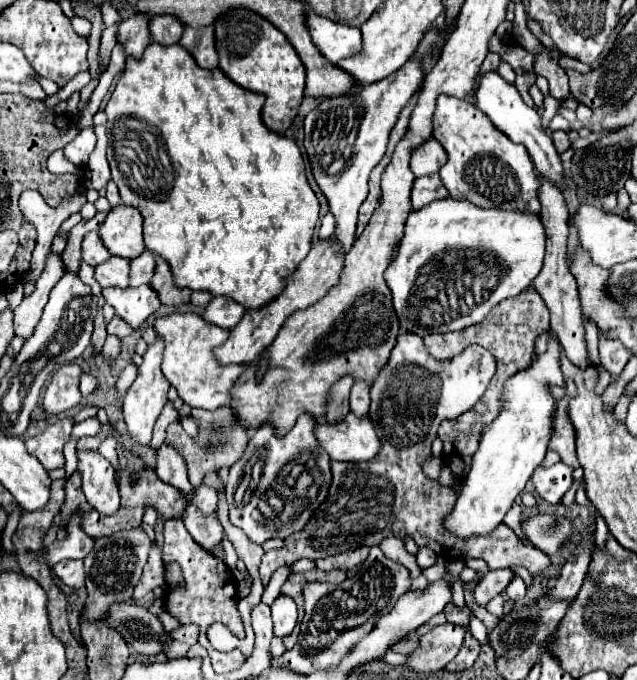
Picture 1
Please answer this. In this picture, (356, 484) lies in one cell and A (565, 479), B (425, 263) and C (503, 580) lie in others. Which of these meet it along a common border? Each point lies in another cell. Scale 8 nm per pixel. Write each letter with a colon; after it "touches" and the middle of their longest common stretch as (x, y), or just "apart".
A: apart
B: touches (412, 332)
C: touches (500, 568)

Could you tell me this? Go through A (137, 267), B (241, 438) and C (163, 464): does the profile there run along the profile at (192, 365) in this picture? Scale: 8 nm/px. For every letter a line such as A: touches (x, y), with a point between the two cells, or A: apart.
A: apart
B: touches (210, 409)
C: apart

